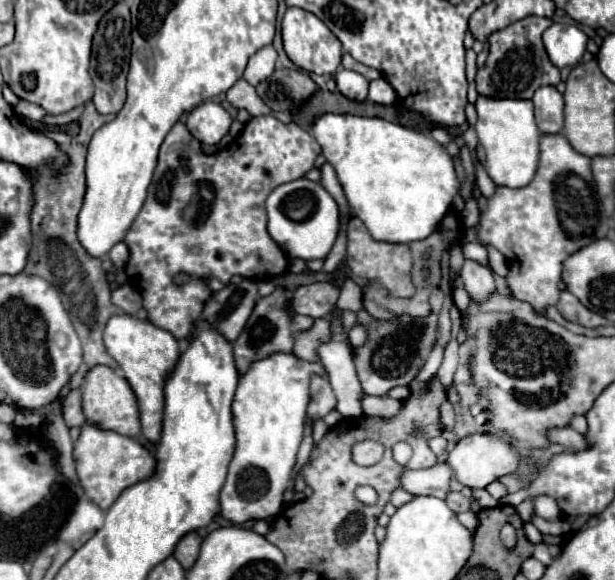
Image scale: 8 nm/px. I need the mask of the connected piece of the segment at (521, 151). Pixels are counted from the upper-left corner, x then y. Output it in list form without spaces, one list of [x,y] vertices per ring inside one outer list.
[[[481,96],[475,102],[477,124],[475,132],[481,148],[485,150],[485,170],[497,186],[519,188],[527,186],[535,176],[539,162],[539,138],[541,132],[533,118],[533,102],[519,98],[487,98]]]

